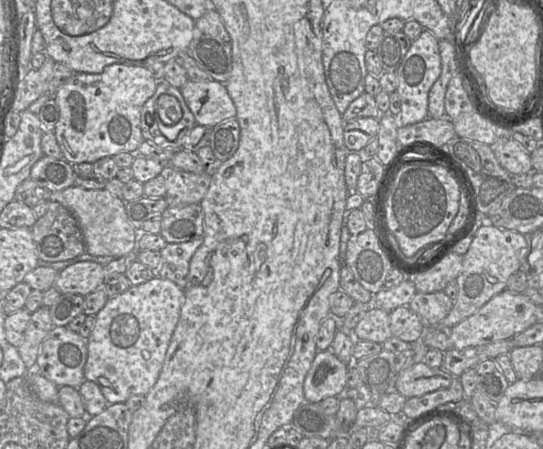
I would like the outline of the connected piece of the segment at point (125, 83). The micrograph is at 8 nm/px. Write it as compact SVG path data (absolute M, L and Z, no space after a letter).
M114 63L106 66L101 73L75 72L53 96L59 107L59 119L53 132L63 158L69 163L94 163L119 152L134 154L144 141L141 131L142 107L155 93L157 84L148 68L142 65Z

